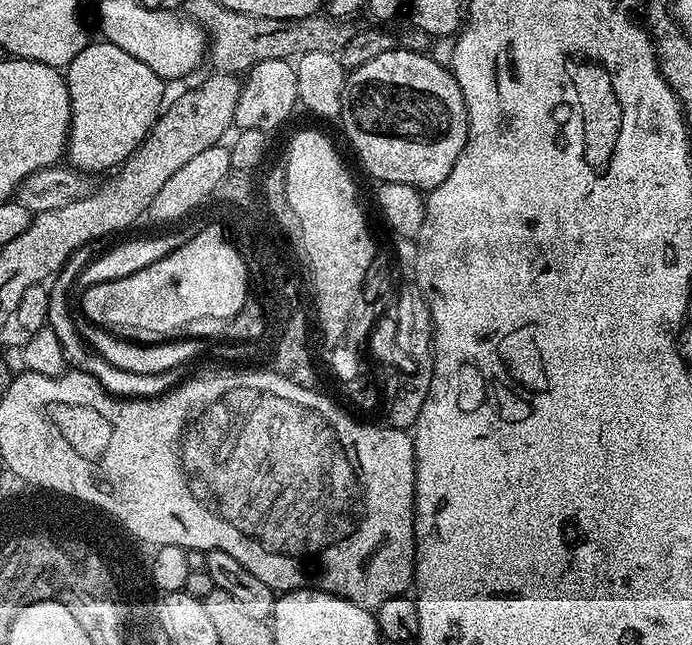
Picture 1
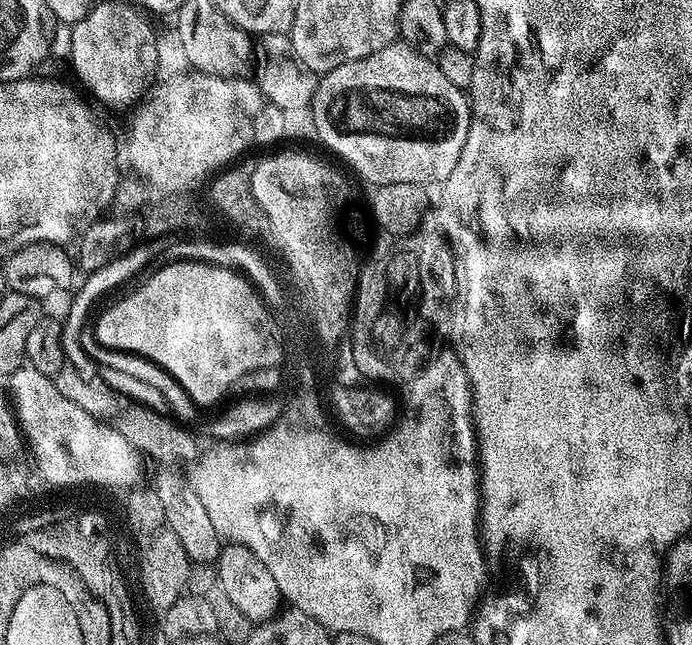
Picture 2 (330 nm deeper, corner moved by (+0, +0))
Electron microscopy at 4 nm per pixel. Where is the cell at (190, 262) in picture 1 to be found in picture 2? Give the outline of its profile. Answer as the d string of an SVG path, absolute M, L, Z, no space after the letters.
M187 259L175 264L165 264L157 267L157 269L157 272L145 284L138 285L129 296L114 301L97 320L94 320L96 340L102 347L112 348L114 351L132 352L134 355L144 356L146 359L152 360L158 367L162 367L169 372L185 388L193 402L199 406L212 404L215 400L222 398L225 399L229 395L228 380L238 379L239 371L247 368L257 368L256 364L272 361L274 346L270 342L270 330L264 324L264 311L261 310L260 304L256 304L256 295L253 292L248 292L249 288L245 284L240 284L239 278L228 276L228 272L223 272L223 270L192 268L190 267L190 261Z

